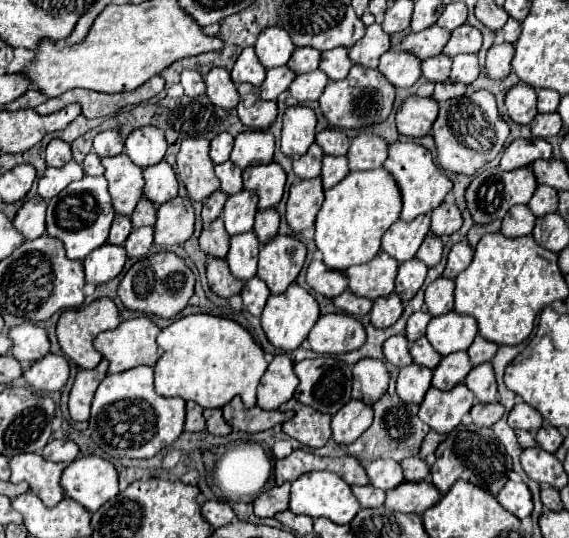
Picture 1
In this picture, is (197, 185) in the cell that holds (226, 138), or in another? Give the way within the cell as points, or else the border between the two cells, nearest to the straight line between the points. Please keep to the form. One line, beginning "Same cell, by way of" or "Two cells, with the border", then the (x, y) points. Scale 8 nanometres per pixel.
Two cells, with the border (211, 140), (209, 156), (212, 160), (212, 163), (215, 164)

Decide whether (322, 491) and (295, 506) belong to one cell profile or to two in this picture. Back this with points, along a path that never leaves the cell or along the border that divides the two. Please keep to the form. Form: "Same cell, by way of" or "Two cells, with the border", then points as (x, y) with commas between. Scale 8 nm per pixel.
Same cell, by way of (307, 493)

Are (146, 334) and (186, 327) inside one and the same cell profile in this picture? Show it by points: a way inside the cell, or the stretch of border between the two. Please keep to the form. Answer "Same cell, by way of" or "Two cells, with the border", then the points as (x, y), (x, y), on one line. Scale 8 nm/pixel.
Two cells, with the border (153, 368), (155, 368), (158, 359), (160, 359), (161, 357), (161, 350), (159, 348), (159, 345), (157, 344), (157, 336), (160, 334), (161, 330)

